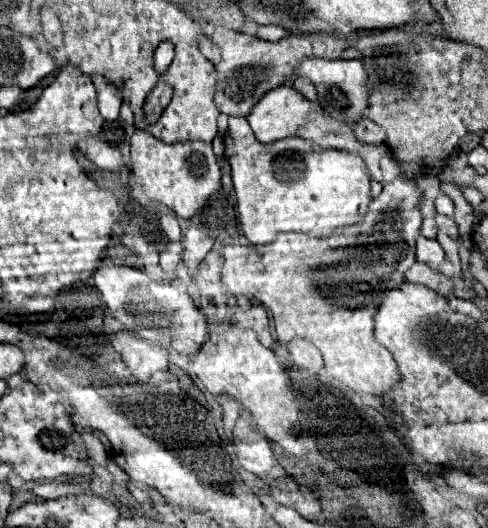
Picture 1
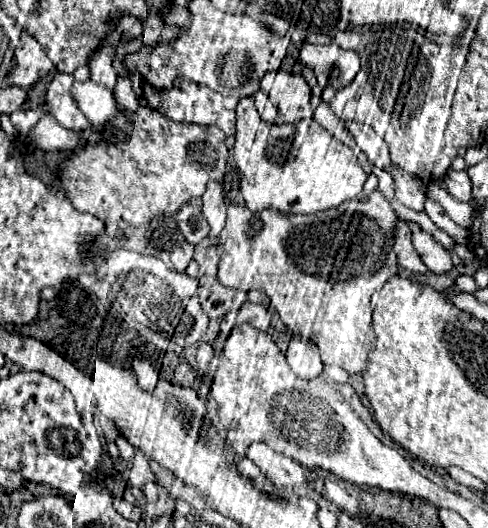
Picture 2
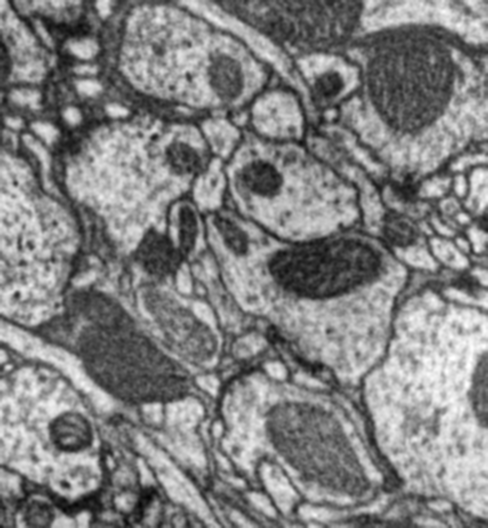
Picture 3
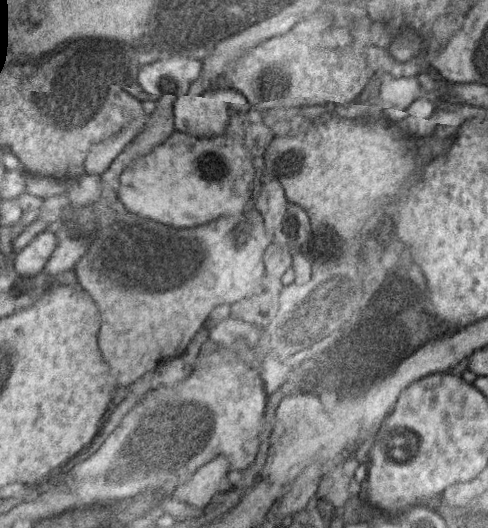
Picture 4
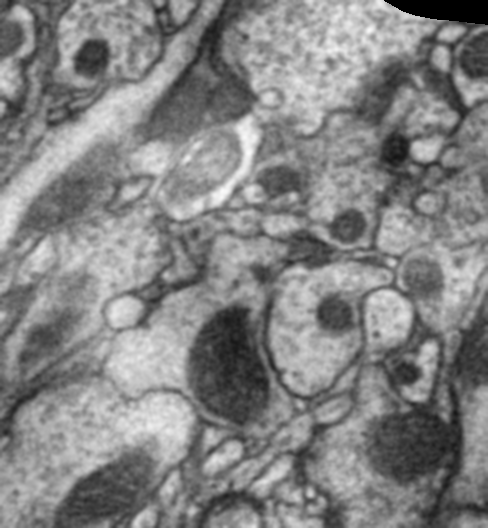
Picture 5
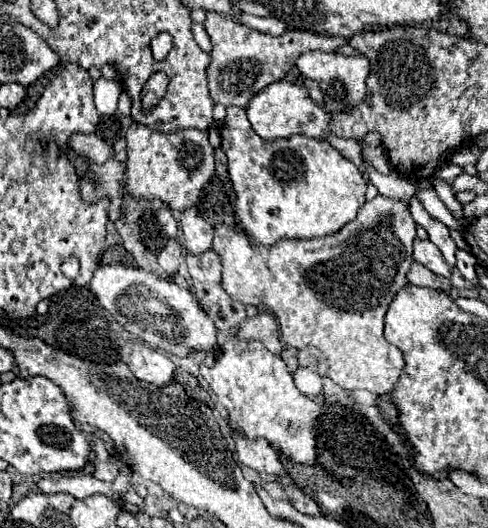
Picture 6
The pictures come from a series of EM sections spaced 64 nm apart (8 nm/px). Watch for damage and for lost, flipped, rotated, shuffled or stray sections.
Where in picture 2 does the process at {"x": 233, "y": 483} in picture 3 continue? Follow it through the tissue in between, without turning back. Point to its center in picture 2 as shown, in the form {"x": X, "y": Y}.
{"x": 285, "y": 472}

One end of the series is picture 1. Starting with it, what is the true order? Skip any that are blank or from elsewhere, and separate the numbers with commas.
1, 6, 5, 2, 4, 3

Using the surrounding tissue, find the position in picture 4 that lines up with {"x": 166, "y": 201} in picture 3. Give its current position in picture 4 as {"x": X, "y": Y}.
{"x": 308, "y": 204}

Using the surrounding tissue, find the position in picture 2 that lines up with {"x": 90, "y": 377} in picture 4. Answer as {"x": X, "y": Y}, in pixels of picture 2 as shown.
{"x": 379, "y": 363}

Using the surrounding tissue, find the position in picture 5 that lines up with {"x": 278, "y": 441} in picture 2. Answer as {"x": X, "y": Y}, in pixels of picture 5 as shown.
{"x": 50, "y": 273}

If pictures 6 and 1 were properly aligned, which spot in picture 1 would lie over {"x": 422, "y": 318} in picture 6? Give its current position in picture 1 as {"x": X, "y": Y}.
{"x": 415, "y": 319}

